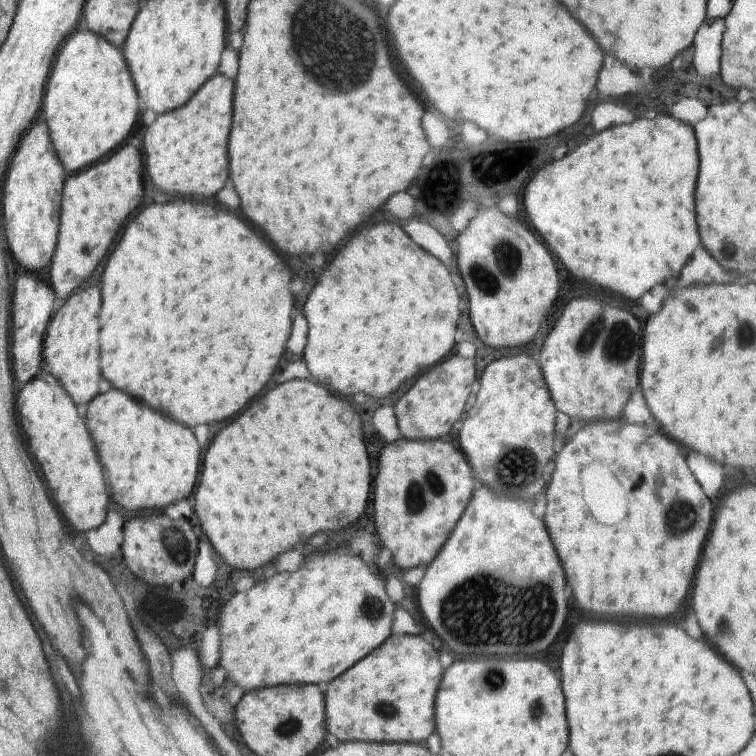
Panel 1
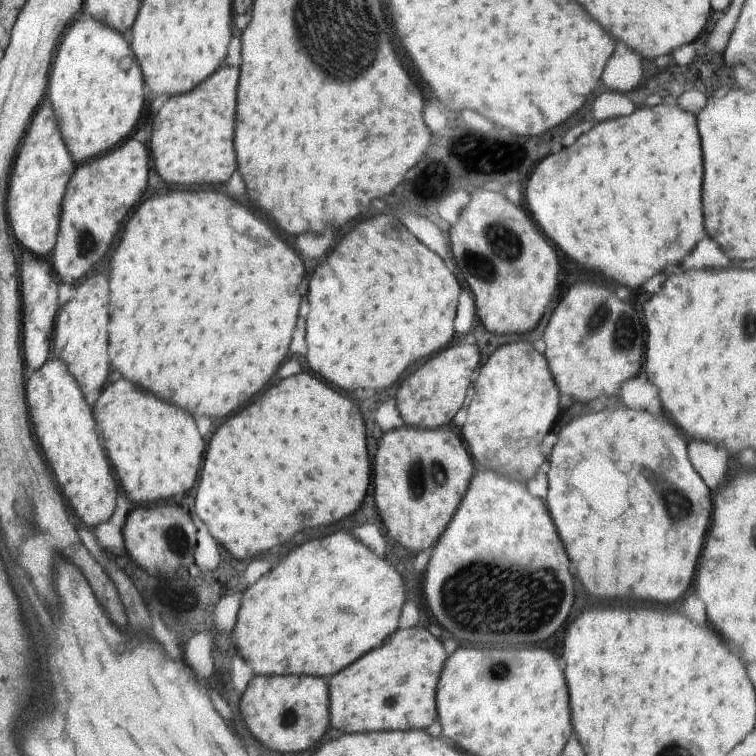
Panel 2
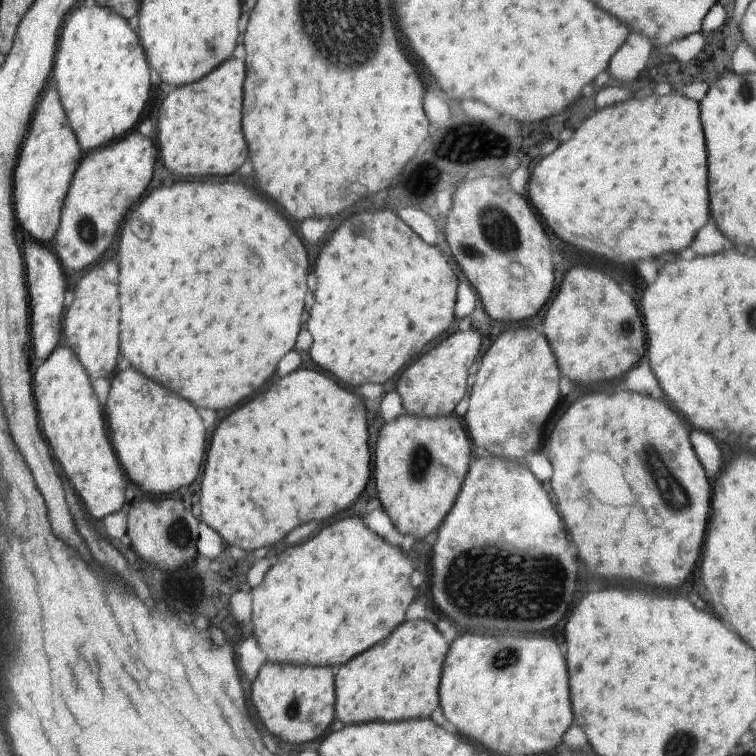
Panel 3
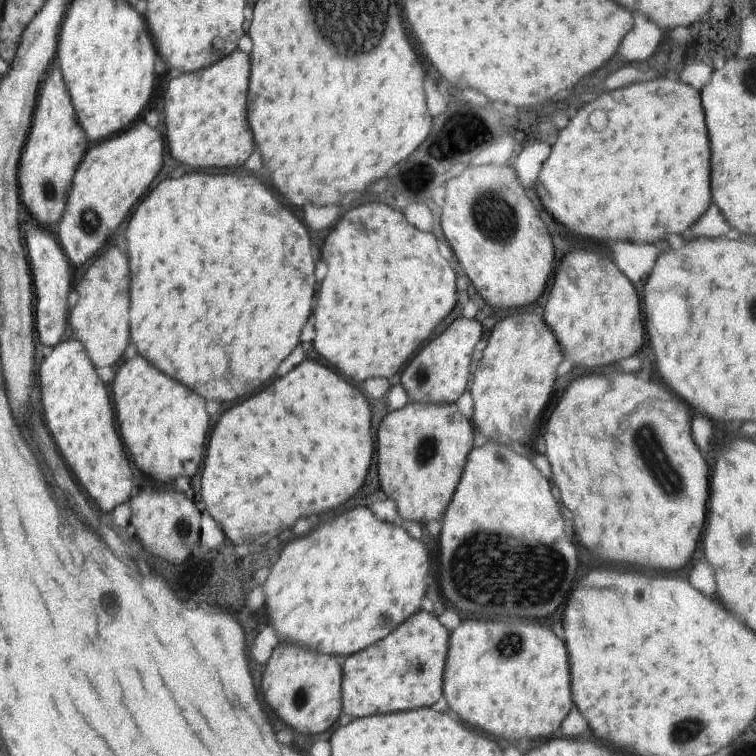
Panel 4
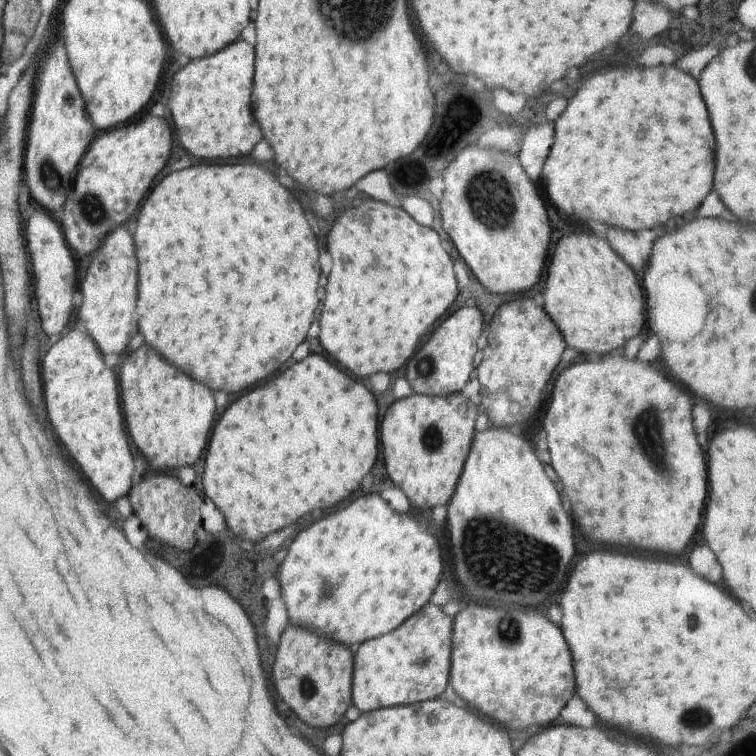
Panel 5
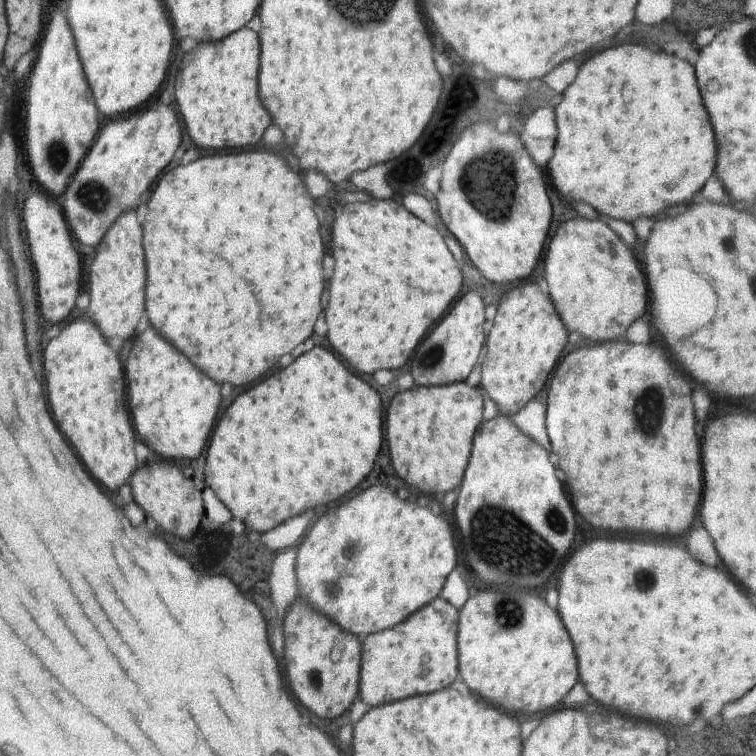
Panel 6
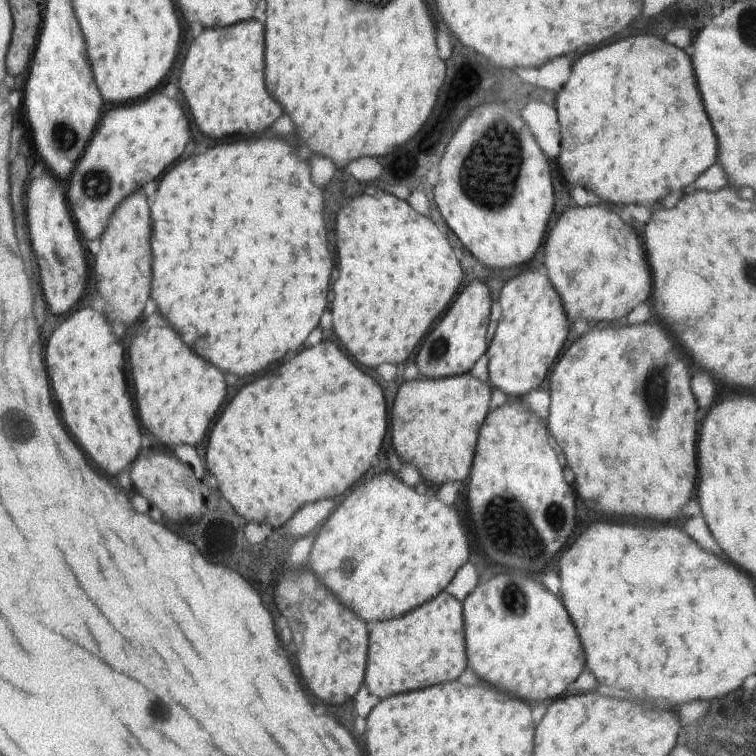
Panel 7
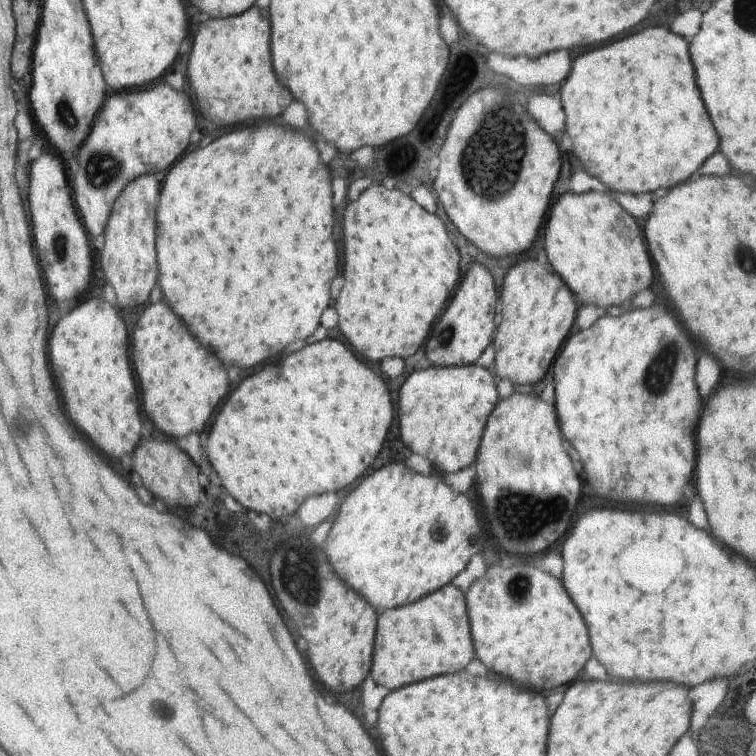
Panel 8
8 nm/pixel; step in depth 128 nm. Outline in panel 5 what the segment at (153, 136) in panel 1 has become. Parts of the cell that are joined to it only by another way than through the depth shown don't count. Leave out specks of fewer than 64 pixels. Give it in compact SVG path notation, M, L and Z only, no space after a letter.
M238 39L212 56L190 60L176 72L168 106L180 142L192 156L202 160L248 156L262 140L262 130L252 112L254 60L254 46Z

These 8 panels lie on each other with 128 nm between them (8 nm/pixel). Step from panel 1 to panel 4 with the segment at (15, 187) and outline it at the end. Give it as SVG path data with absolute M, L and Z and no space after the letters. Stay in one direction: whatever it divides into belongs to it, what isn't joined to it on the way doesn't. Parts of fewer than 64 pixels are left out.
M56 62L50 70L50 76L42 85L42 96L33 122L33 130L30 131L29 142L21 160L20 176L22 202L32 212L36 223L50 226L54 234L58 232L56 224L60 222L60 216L68 206L78 165L91 145L86 132L78 122L72 102L60 64Z

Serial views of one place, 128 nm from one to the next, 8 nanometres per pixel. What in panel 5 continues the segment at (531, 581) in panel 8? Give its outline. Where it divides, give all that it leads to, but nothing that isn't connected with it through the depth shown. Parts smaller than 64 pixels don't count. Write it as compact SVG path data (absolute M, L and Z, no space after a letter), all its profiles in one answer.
M466 604L453 617L450 686L454 694L468 700L466 706L477 710L507 732L526 730L531 726L550 726L564 704L576 693L574 666L568 644L556 624L544 614L510 604L506 608L488 608L480 604Z

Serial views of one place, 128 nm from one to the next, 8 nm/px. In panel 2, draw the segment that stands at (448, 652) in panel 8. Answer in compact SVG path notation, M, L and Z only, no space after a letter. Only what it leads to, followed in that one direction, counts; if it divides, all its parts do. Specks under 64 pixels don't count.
M427 628L396 629L380 646L327 679L330 727L342 734L426 730L437 719L436 690L446 659L442 642L434 638Z

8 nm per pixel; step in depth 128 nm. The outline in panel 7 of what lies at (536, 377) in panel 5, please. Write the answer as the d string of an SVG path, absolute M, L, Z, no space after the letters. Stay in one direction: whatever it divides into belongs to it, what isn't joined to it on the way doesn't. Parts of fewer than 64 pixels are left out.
M547 271L520 272L510 278L500 292L501 317L494 337L485 352L488 356L488 382L509 398L522 398L544 382L551 364L568 338L571 322L560 294Z

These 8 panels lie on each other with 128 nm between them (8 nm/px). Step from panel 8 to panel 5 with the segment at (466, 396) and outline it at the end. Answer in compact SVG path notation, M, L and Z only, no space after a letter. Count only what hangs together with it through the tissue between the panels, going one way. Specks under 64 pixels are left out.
M412 393L408 398L395 400L388 408L379 428L379 438L382 441L380 451L384 456L388 478L395 488L405 493L410 506L429 512L436 506L447 506L468 458L479 414L481 408L477 400L465 398L461 393L448 396L422 396Z

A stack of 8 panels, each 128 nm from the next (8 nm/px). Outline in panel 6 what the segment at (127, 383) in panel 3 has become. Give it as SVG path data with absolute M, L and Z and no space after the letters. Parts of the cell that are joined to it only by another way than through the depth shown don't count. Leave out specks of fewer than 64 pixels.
M152 326L136 336L134 348L134 360L126 360L126 374L138 439L142 438L140 441L155 453L156 458L179 464L183 460L201 458L206 453L206 440L214 420L218 418L222 402L220 384L208 378Z

